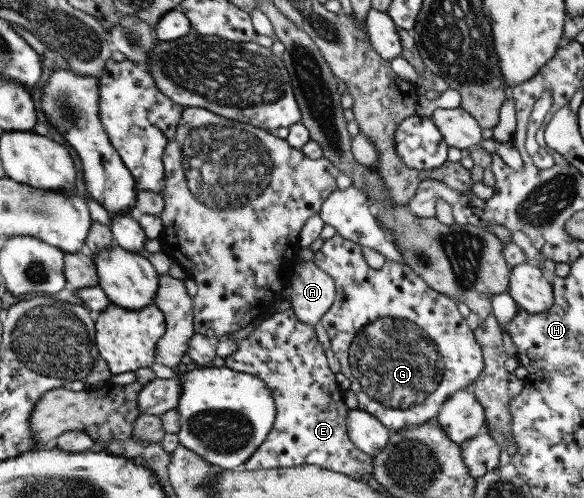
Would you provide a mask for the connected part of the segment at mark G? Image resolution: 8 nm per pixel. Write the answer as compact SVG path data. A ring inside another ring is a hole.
M337 233L323 241L321 247L313 252L311 262L317 265L322 272L325 272L333 280L335 299L329 306L329 309L321 316L320 322L329 338L329 349L333 352L339 363L339 373L343 374L349 380L349 390L357 398L357 410L369 413L369 415L377 419L378 423L382 424L382 427L389 429L389 431L400 431L403 427L408 427L408 425L420 425L425 420L435 418L443 403L457 391L471 391L471 385L478 379L483 369L483 358L479 344L474 338L475 332L469 329L465 324L465 318L457 312L455 299L437 293L433 288L427 286L427 283L403 262L395 263L395 261L384 259L381 268L373 269L369 267L363 259L361 246L341 237Z

